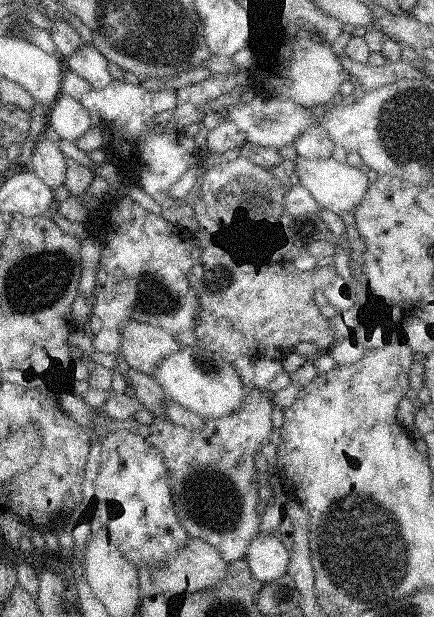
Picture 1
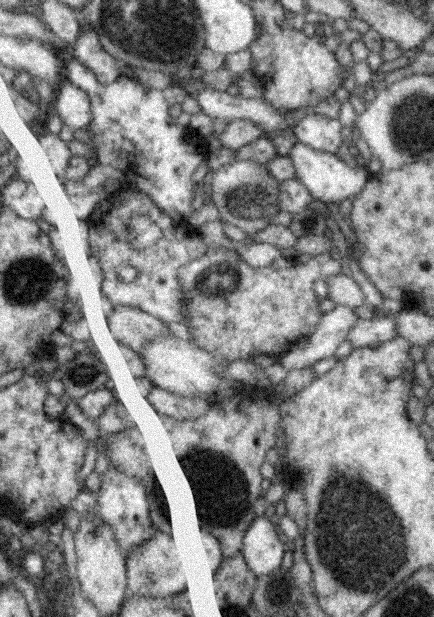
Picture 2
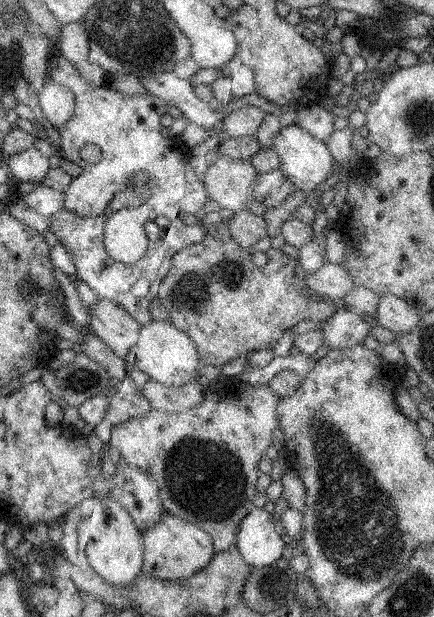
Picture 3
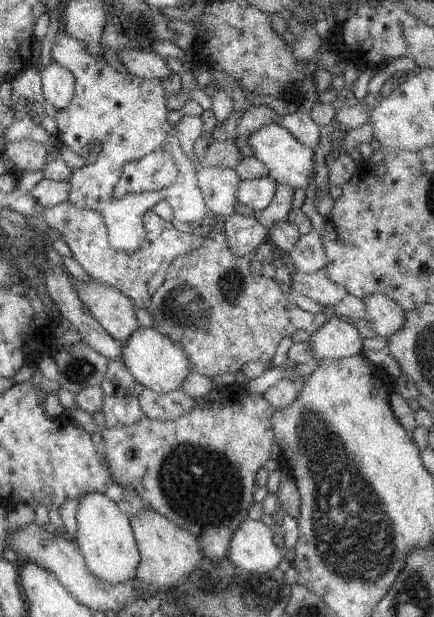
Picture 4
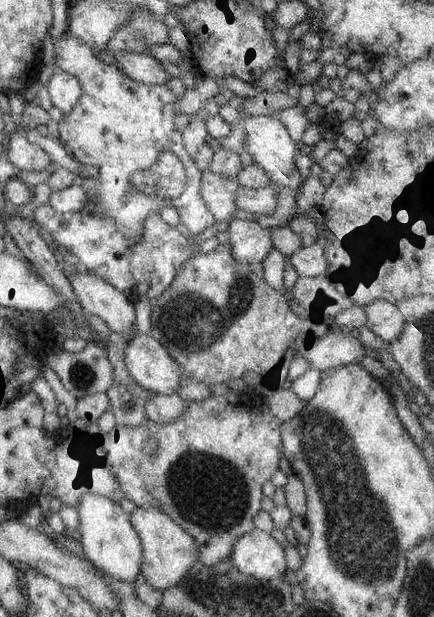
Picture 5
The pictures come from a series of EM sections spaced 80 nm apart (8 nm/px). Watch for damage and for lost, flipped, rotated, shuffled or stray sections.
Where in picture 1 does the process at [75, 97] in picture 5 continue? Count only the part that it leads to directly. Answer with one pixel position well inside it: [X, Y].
[70, 121]

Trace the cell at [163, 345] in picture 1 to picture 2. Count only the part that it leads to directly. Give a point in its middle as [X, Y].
[128, 326]

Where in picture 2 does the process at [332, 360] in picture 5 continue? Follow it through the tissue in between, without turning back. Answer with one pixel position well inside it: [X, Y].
[377, 331]

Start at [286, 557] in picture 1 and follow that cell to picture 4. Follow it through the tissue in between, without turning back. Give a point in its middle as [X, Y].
[252, 551]

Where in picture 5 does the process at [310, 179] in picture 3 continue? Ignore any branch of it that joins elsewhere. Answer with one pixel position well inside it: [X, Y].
[266, 140]

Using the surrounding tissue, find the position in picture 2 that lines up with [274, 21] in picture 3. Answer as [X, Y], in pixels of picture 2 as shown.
[280, 26]

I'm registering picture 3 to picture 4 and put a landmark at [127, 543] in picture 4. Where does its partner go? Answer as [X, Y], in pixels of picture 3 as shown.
[130, 534]

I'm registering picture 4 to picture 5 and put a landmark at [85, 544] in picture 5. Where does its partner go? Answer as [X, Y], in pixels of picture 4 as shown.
[78, 536]

